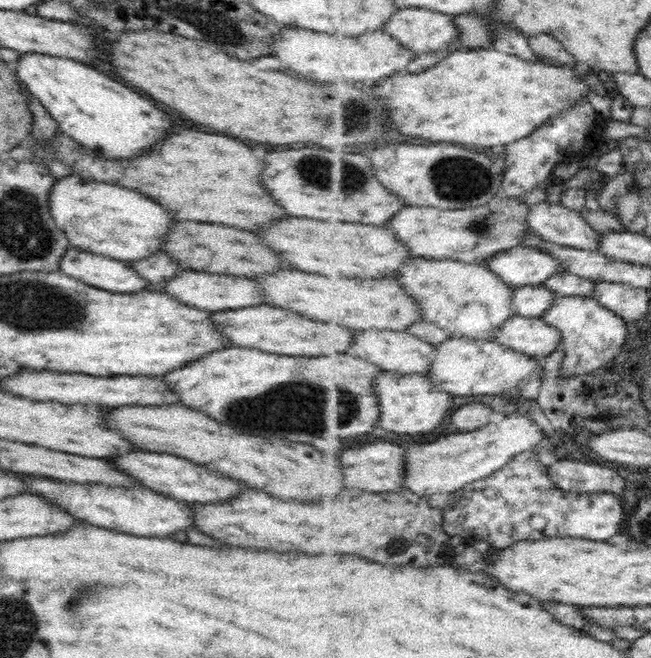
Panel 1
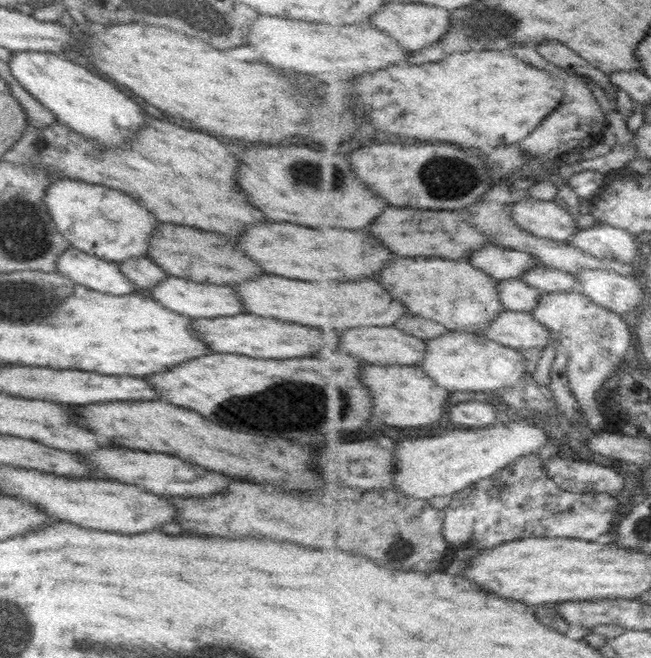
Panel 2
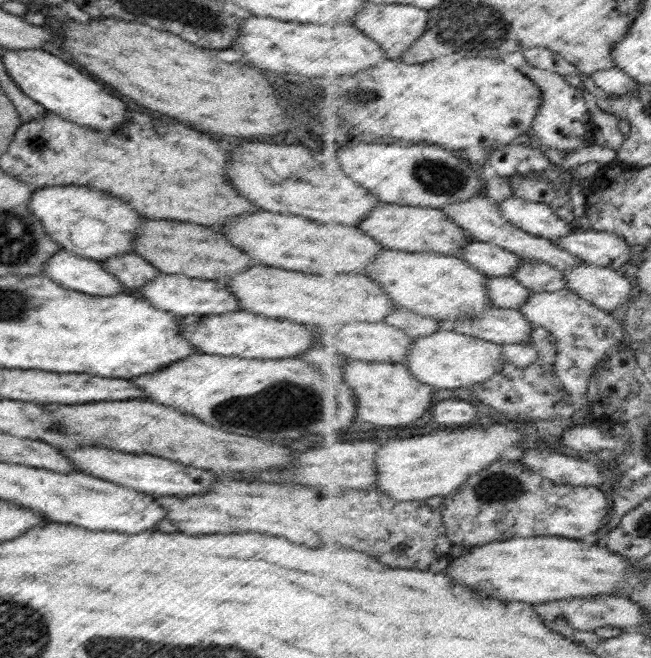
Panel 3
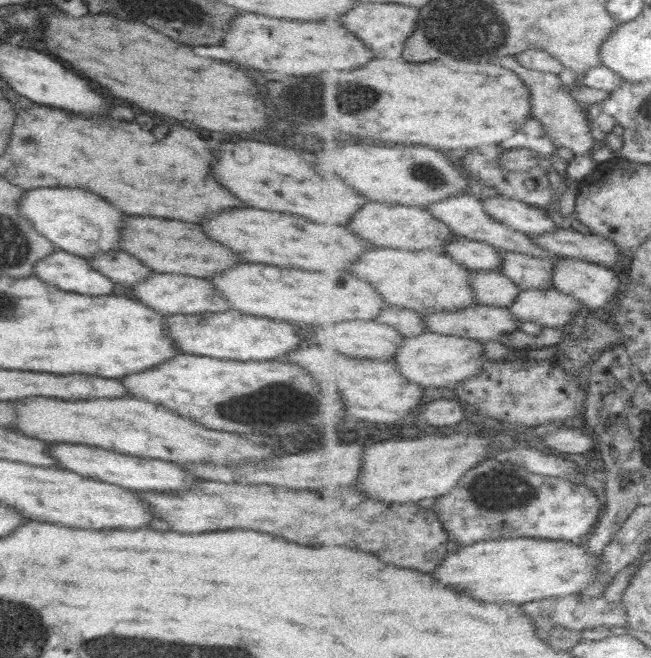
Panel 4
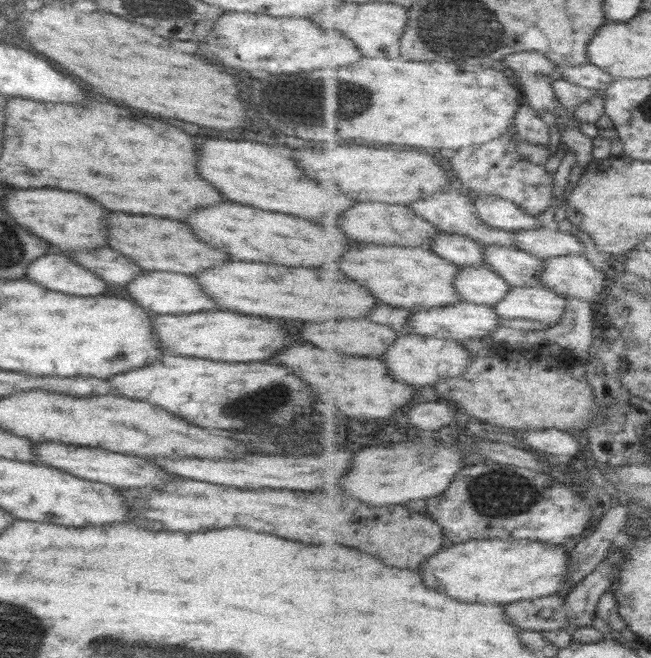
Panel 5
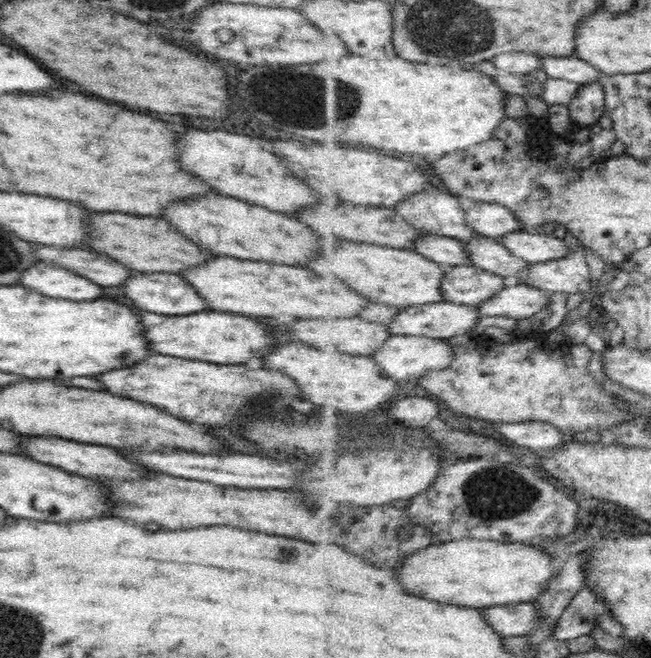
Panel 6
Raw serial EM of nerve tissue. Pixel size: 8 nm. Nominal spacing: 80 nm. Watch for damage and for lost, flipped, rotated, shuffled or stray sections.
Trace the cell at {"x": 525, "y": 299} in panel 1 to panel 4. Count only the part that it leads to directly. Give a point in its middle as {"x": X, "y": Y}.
{"x": 492, "y": 288}

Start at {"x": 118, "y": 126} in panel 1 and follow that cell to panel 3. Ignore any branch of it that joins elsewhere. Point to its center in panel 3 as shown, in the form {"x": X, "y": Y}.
{"x": 57, "y": 88}

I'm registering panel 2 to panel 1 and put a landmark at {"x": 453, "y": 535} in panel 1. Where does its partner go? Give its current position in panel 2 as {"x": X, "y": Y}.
{"x": 456, "y": 538}

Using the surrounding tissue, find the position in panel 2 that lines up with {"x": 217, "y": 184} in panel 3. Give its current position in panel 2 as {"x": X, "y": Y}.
{"x": 213, "y": 187}

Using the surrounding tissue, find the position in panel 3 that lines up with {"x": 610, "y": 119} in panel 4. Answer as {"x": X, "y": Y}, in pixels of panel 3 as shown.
{"x": 610, "y": 119}

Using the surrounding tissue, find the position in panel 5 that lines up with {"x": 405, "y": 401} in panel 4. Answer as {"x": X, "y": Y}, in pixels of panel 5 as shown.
{"x": 405, "y": 401}

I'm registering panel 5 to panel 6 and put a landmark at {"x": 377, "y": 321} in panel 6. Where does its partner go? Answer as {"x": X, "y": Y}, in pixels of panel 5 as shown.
{"x": 378, "y": 321}

